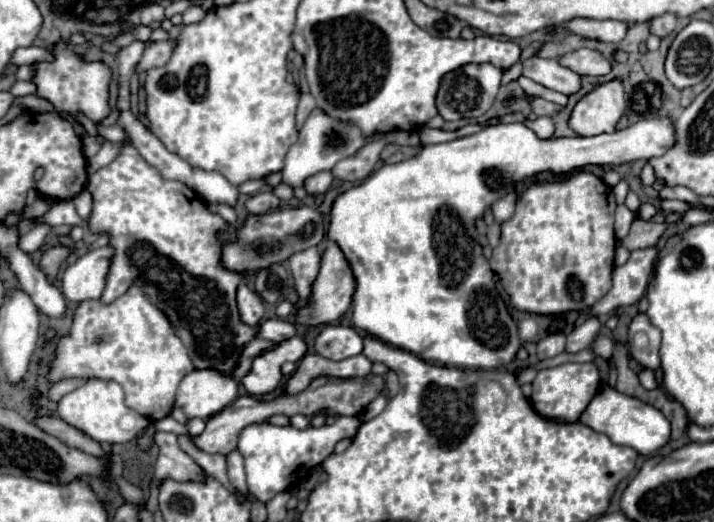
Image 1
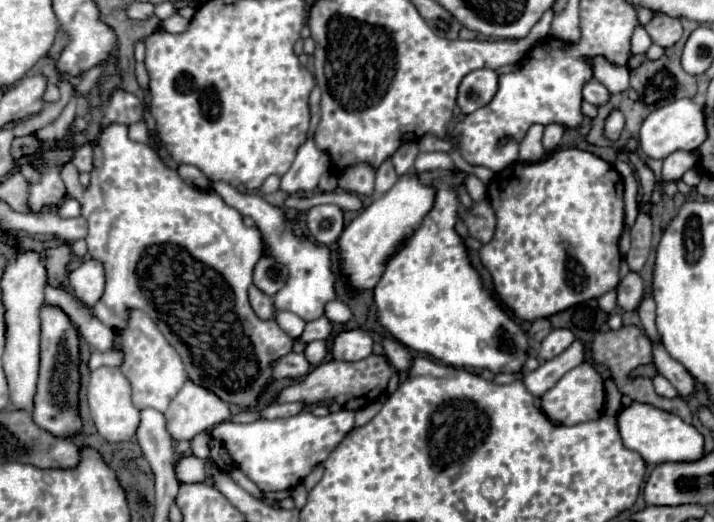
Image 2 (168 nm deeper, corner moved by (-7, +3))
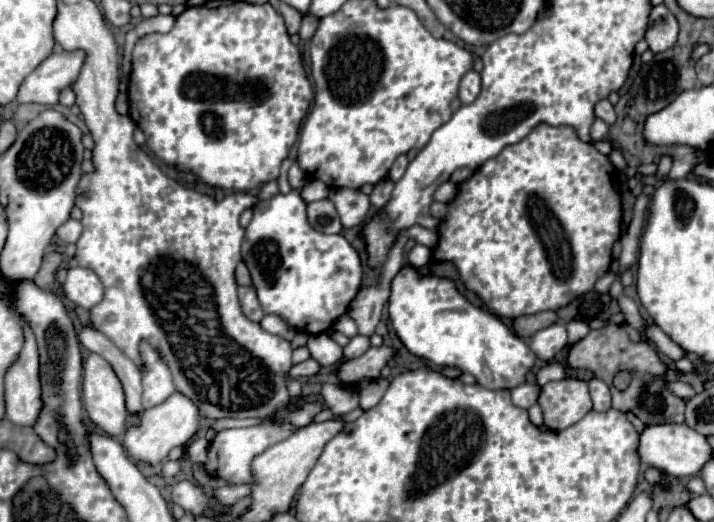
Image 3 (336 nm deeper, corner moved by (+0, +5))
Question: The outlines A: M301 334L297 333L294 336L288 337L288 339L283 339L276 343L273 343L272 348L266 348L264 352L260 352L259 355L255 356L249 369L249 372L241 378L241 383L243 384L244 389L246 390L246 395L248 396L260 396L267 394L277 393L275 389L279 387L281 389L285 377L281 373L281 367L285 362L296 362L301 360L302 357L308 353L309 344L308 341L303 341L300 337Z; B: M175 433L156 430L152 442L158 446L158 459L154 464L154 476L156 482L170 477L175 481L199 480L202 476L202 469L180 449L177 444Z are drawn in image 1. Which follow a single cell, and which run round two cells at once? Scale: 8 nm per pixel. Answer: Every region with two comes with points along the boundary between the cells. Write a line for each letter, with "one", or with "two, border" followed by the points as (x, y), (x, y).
A: one
B: one

